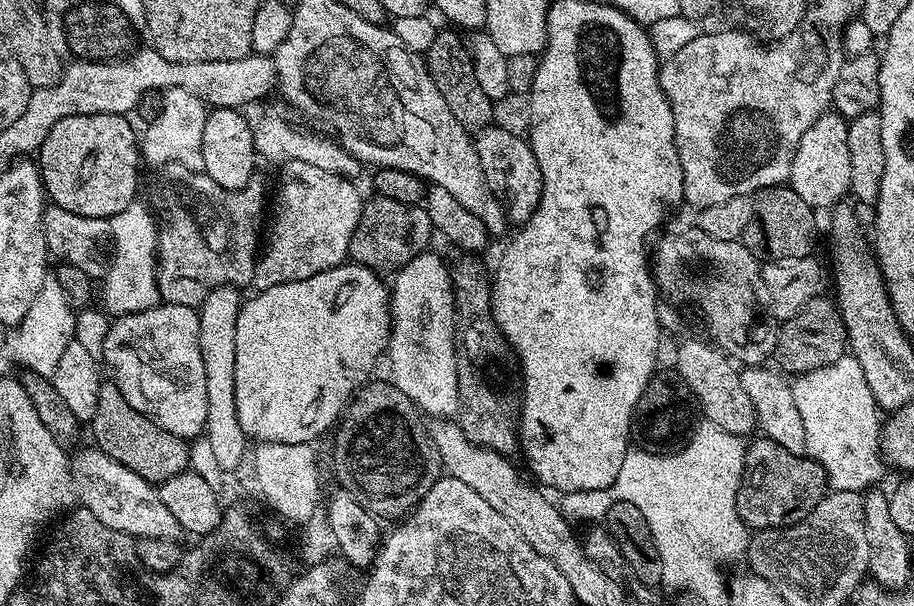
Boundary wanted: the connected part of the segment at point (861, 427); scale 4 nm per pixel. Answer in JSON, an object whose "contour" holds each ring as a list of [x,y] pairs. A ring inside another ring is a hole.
{"contour":[[[845,354],[834,365],[822,366],[813,372],[804,372],[791,381],[794,403],[806,430],[806,453],[826,470],[829,489],[836,492],[864,492],[871,489],[886,471],[880,454],[882,416],[876,407],[874,394],[866,386],[866,374],[851,354]]]}

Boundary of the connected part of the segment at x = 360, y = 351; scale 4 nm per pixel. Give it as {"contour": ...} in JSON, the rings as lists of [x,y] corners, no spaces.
{"contour":[[[345,262],[336,268],[322,270],[322,274],[314,274],[314,278],[302,278],[298,282],[286,282],[282,286],[270,286],[270,290],[262,290],[252,294],[240,305],[238,314],[238,338],[234,338],[234,402],[238,406],[238,422],[242,426],[245,437],[249,441],[260,444],[286,442],[287,444],[312,444],[327,430],[341,419],[354,393],[361,386],[369,383],[376,363],[381,363],[388,346],[388,335],[392,333],[392,314],[390,311],[390,288],[383,284],[377,273],[371,272],[366,266]]]}

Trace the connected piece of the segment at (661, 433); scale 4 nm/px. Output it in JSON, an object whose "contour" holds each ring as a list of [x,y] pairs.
{"contour":[[[657,371],[652,380],[642,390],[642,398],[638,398],[636,408],[632,412],[631,439],[636,440],[645,452],[667,454],[681,452],[692,440],[698,425],[701,423],[702,413],[695,394],[686,386],[686,382],[675,371]]]}

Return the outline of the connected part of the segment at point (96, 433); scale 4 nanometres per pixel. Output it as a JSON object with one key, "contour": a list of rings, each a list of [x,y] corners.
{"contour":[[[115,382],[101,383],[97,392],[97,410],[90,421],[95,447],[100,448],[110,458],[129,467],[149,483],[159,486],[174,474],[182,474],[190,468],[190,444],[185,437],[162,430],[146,414],[134,410]]]}

